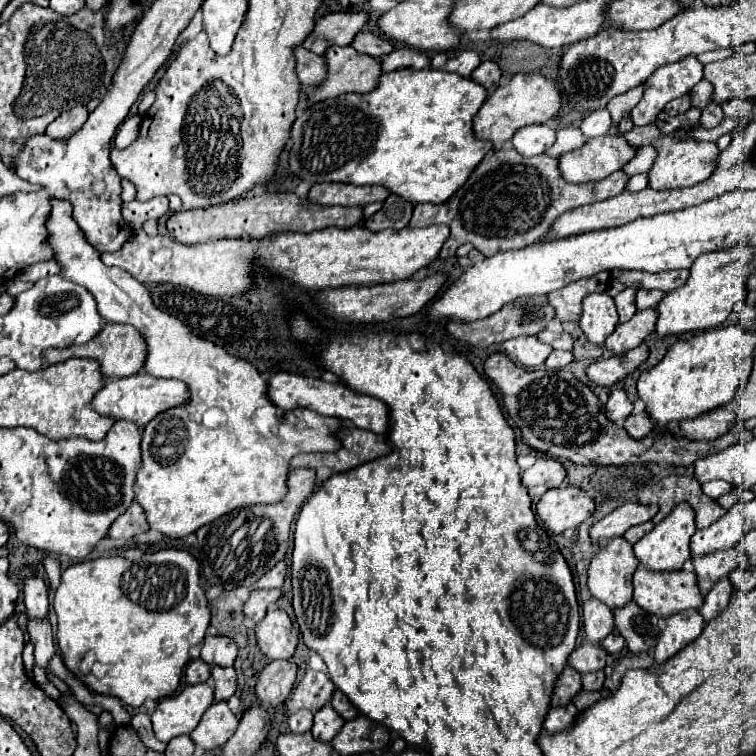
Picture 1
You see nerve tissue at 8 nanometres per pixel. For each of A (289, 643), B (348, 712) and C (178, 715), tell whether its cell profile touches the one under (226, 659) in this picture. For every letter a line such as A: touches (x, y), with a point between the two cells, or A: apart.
A: apart
B: apart
C: apart

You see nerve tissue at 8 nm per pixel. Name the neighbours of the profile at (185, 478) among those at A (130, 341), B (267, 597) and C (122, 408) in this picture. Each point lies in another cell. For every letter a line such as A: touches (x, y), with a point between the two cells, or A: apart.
A: touches (138, 332)
B: apart
C: touches (171, 406)

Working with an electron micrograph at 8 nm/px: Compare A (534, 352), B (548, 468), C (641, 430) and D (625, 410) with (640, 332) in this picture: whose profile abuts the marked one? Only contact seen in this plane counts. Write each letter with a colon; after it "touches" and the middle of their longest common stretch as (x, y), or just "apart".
A: apart
B: apart
C: apart
D: apart

